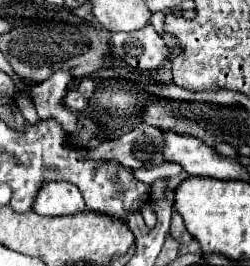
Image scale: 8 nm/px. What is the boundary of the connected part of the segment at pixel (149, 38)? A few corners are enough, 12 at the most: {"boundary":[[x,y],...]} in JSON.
{"boundary":[[153,25],[113,33],[115,57],[135,69],[161,69],[171,55]]}

